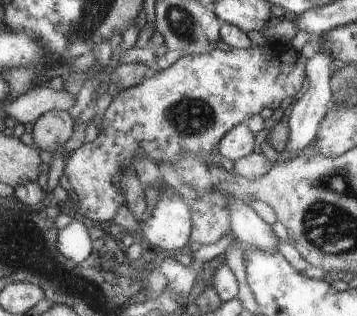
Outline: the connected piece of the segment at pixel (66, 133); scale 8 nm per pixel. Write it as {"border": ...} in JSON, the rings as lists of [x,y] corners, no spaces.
{"border":[[[54,110],[34,124],[34,145],[40,150],[57,153],[72,139],[78,121],[68,110]]]}

